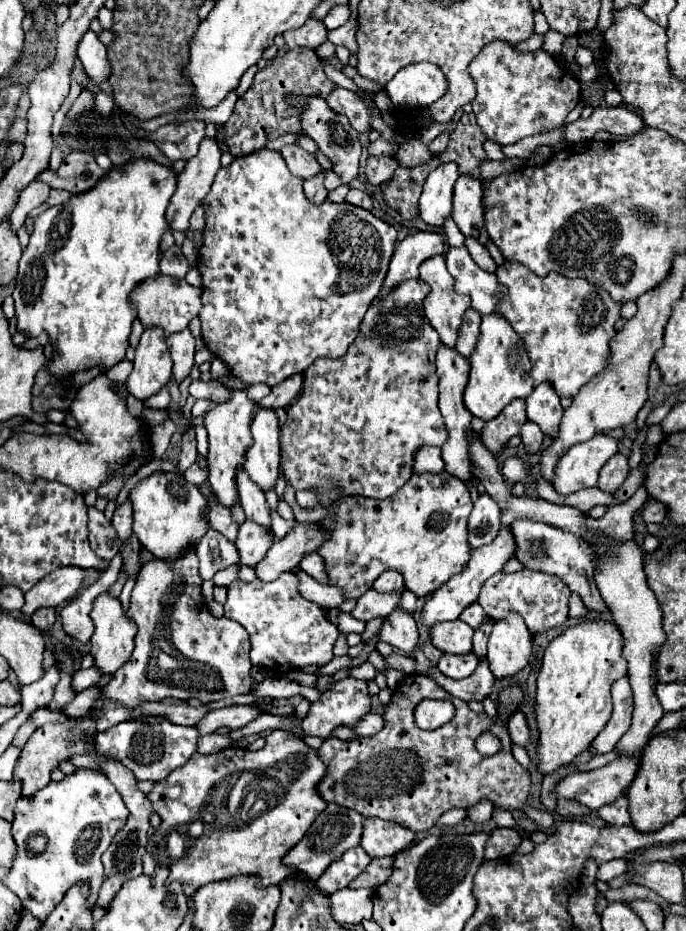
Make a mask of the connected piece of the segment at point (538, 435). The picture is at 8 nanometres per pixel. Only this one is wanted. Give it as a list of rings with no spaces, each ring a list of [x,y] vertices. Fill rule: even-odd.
[[[527,421],[527,423],[521,427],[521,441],[523,441],[523,445],[525,445],[525,453],[527,453],[527,455],[539,453],[541,443],[543,443],[543,433],[541,433],[539,425]]]

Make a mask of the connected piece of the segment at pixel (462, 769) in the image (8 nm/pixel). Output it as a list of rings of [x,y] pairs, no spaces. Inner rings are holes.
[[[407,675],[393,691],[391,703],[385,709],[385,727],[369,737],[341,741],[325,739],[317,749],[327,767],[317,791],[327,803],[337,803],[359,811],[363,817],[379,817],[401,823],[415,833],[425,833],[449,809],[473,807],[481,799],[489,799],[495,807],[515,811],[520,809],[543,829],[554,824],[553,816],[526,804],[529,795],[529,773],[511,755],[511,739],[507,721],[491,721],[485,713],[473,715],[467,705],[455,705],[455,717],[433,729],[423,731],[415,725],[413,711],[423,699],[451,699],[431,677]],[[481,733],[491,733],[501,741],[501,751],[483,757],[475,749],[475,739]]]

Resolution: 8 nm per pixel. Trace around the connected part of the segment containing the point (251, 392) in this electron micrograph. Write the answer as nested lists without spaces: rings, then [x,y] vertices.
[[[259,383],[259,385],[251,385],[251,387],[247,387],[247,389],[245,389],[245,393],[249,395],[249,399],[253,399],[255,403],[257,403],[261,397],[265,397],[269,391],[271,391],[271,389],[269,389],[265,383]]]

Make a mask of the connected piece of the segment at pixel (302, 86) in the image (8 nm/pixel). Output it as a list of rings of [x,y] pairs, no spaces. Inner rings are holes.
[[[295,47],[285,55],[275,57],[265,69],[257,71],[253,85],[243,97],[237,99],[231,117],[223,125],[225,145],[229,153],[233,157],[249,155],[263,149],[267,141],[273,141],[285,133],[303,133],[301,103],[305,103],[305,99],[309,99],[311,95],[321,95],[325,99],[335,87],[337,85],[327,79],[321,59],[311,49]],[[293,99],[297,99],[297,103],[293,103]]]

